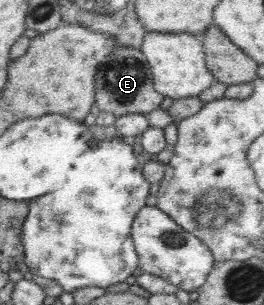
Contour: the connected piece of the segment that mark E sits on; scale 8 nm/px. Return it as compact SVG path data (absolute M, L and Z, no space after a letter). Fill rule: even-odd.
M118 46L112 56L100 66L96 80L98 107L101 111L112 112L118 118L132 114L148 114L160 109L166 100L155 87L154 69L143 49Z

